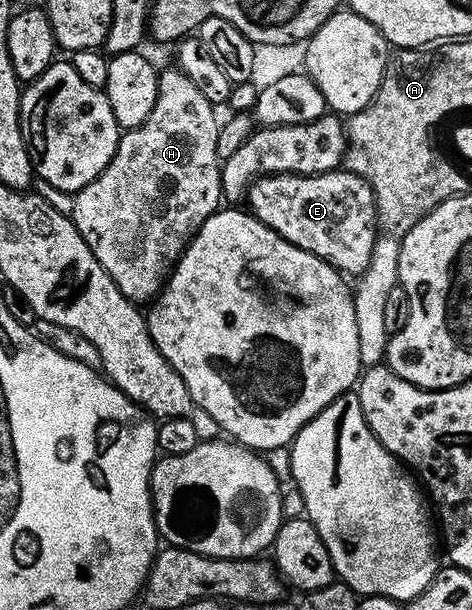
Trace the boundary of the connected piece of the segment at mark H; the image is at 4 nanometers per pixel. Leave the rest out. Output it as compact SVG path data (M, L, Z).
M168 65L167 68L162 68L159 71L159 92L157 101L153 105L153 113L149 113L149 117L145 117L145 121L139 127L124 130L120 134L113 161L109 161L109 165L105 165L103 172L92 183L85 185L85 189L74 192L75 200L70 216L75 223L77 233L81 233L81 237L85 237L85 245L89 245L89 249L93 249L93 257L97 257L97 261L101 261L101 269L105 269L105 273L109 273L109 277L113 277L117 289L121 289L121 293L125 293L125 297L136 305L143 305L143 302L146 304L158 296L171 272L175 270L175 265L182 257L183 250L187 248L191 238L199 232L200 225L211 214L220 210L221 204L224 202L221 162L217 155L217 137L221 123L219 119L215 120L215 111L216 108L204 97L201 89L197 89L197 85L193 85L193 81L189 81L189 77L185 77L185 73L181 73L178 67Z

